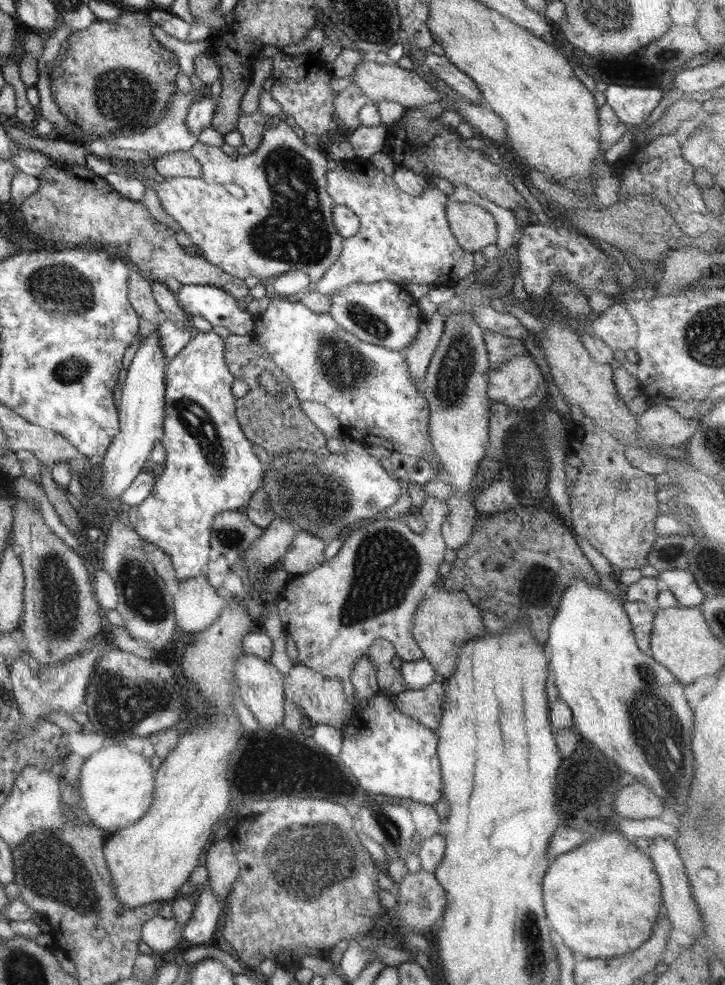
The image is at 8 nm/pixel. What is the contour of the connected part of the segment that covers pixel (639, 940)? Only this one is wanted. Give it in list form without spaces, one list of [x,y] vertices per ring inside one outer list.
[[[604,832],[604,834],[596,834],[588,839],[588,842],[583,842],[582,846],[578,846],[576,850],[564,854],[564,856],[557,856],[550,864],[550,868],[543,875],[544,882],[542,882],[542,892],[544,892],[544,908],[546,908],[546,916],[552,924],[552,928],[564,938],[566,946],[572,948],[574,952],[578,952],[576,956],[584,956],[588,958],[614,958],[616,956],[630,953],[631,950],[636,950],[642,946],[642,943],[651,938],[654,925],[657,923],[659,916],[661,916],[661,905],[663,898],[661,895],[661,882],[658,876],[656,867],[649,856],[644,855],[641,850],[634,845],[633,841],[628,840],[622,833],[619,832]]]

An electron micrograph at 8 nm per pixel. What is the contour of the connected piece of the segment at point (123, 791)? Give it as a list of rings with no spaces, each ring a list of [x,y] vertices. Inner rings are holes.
[[[107,742],[84,761],[76,788],[95,826],[114,833],[130,827],[148,812],[153,801],[154,776],[150,760],[143,753],[131,751],[122,742]]]

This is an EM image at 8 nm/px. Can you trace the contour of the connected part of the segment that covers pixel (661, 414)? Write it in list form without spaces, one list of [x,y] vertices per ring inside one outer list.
[[[649,404],[642,414],[634,415],[639,422],[639,432],[645,439],[662,446],[682,447],[698,428],[699,419],[682,416],[667,404]]]

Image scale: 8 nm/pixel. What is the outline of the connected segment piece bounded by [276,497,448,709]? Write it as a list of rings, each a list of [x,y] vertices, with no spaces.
[[[428,497],[422,508],[422,515],[427,521],[423,534],[415,534],[400,519],[389,520],[382,516],[352,526],[334,558],[325,560],[306,575],[293,575],[276,596],[278,616],[285,625],[285,633],[292,637],[299,650],[298,665],[304,665],[330,680],[337,680],[352,700],[353,708],[360,707],[355,707],[351,672],[357,660],[368,655],[368,648],[374,640],[384,638],[390,641],[395,647],[397,657],[402,661],[424,659],[423,650],[414,640],[410,629],[415,623],[414,615],[418,605],[422,604],[430,590],[441,580],[439,567],[445,562],[447,548],[441,527],[446,521],[448,506],[438,498]]]

